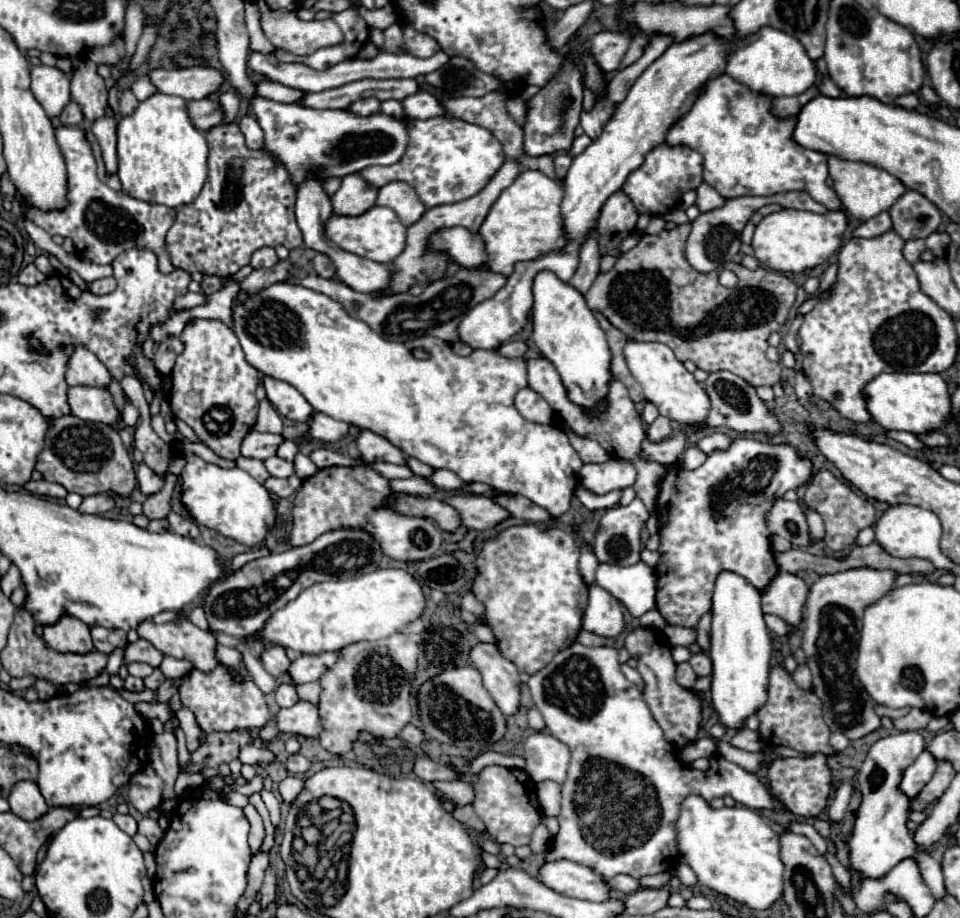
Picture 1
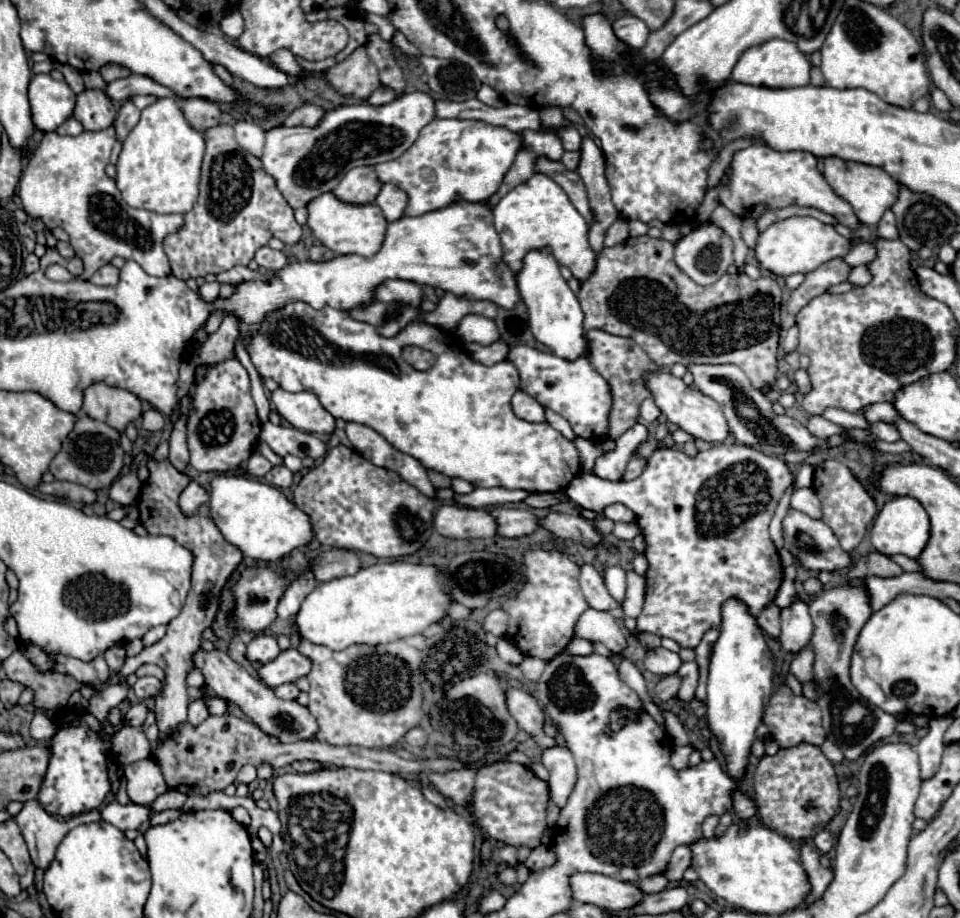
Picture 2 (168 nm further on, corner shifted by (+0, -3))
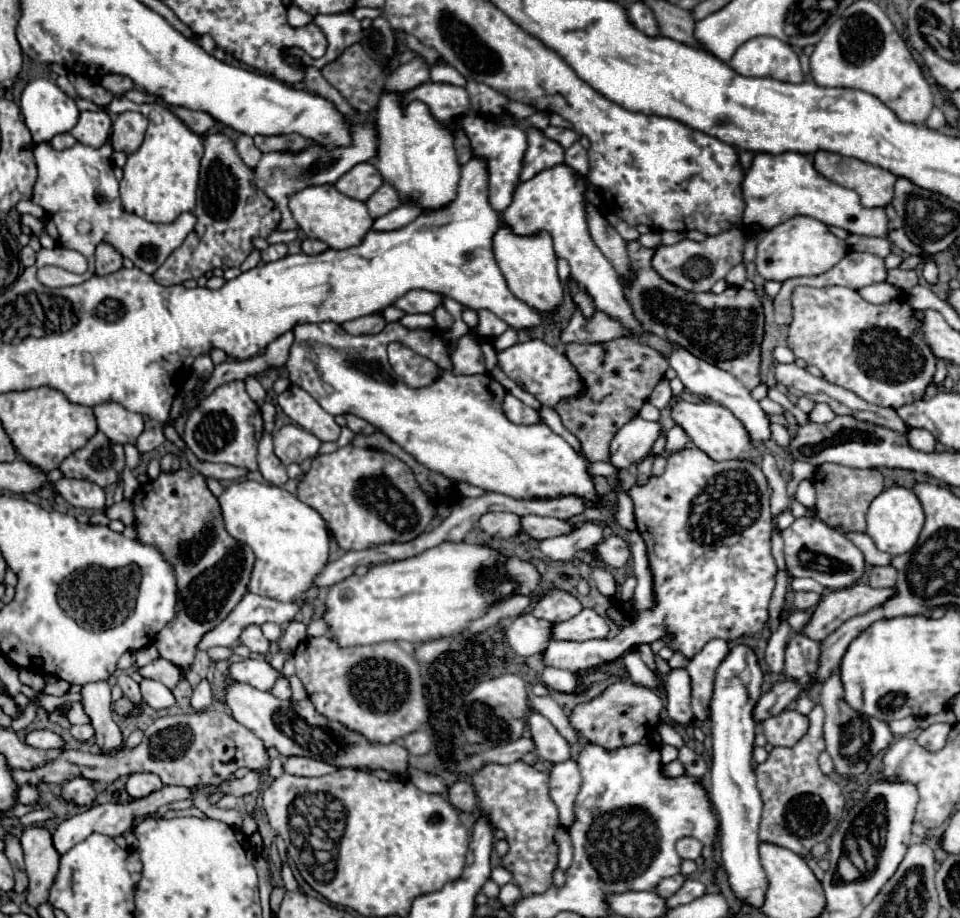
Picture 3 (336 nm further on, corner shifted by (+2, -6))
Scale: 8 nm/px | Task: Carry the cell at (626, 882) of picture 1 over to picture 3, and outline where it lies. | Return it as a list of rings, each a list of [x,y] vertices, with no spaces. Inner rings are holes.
[[[682,874],[664,878],[664,880],[660,880],[660,882],[656,884],[656,894],[658,894],[660,898],[668,898],[668,896],[672,896],[672,894],[684,884],[684,880],[686,880],[686,878],[684,878]]]

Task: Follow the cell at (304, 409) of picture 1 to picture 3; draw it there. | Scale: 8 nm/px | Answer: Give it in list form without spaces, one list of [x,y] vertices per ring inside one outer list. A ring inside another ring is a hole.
[[[290,386],[286,392],[278,396],[278,406],[292,422],[314,434],[318,440],[338,440],[340,426],[334,422],[334,416],[328,414],[306,390]]]

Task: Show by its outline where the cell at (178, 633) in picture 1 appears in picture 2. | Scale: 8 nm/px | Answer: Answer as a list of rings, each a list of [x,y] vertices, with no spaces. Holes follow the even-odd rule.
[[[214,649],[210,653],[198,651],[194,657],[194,665],[202,669],[206,685],[212,687],[212,691],[226,699],[228,703],[234,703],[246,717],[250,717],[264,733],[278,737],[282,743],[296,743],[296,741],[310,741],[316,737],[316,719],[312,713],[308,713],[308,707],[300,705],[298,701],[284,701],[274,695],[274,691],[266,685],[262,685],[256,677],[252,677],[242,665],[232,661],[226,653]]]

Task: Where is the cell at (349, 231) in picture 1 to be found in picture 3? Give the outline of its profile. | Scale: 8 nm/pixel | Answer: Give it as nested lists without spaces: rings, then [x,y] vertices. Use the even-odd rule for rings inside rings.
[[[324,184],[318,188],[306,188],[294,194],[290,198],[290,210],[306,238],[322,240],[334,250],[344,250],[344,248],[362,244],[364,236],[372,230],[372,224],[374,224],[374,218],[370,218],[364,202],[342,196],[332,184]]]

